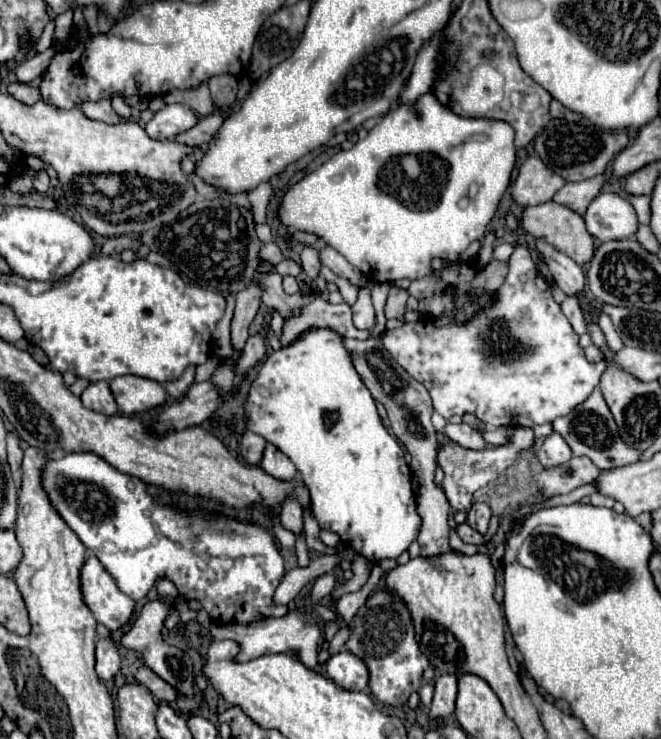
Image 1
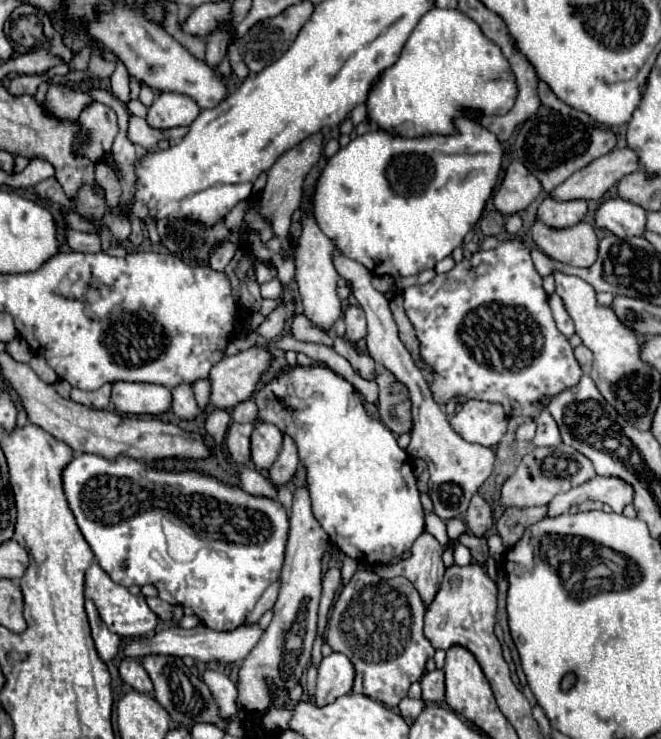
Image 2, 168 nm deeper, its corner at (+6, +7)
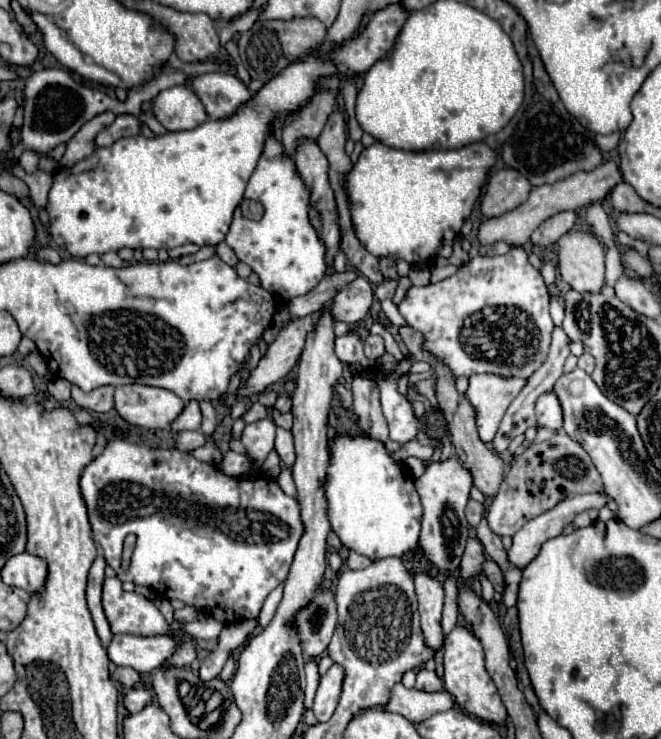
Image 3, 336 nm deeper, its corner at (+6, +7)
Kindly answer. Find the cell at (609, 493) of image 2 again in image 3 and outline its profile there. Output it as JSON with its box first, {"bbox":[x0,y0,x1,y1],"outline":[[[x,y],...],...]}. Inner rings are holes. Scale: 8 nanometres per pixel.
{"bbox":[507,494,607,570],"outline":[[[583,494],[583,496],[575,496],[571,500],[565,500],[563,504],[557,504],[551,512],[545,512],[541,516],[537,516],[535,520],[529,520],[515,536],[513,536],[513,546],[507,550],[507,558],[509,562],[523,570],[529,566],[529,562],[535,560],[535,556],[539,554],[541,546],[559,536],[563,532],[563,528],[573,522],[573,518],[587,510],[587,508],[603,508],[607,502],[605,494]]]}

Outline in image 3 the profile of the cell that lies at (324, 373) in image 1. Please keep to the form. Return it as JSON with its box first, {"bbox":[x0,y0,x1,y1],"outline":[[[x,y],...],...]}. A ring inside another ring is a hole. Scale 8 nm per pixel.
{"bbox":[327,436,421,558],"outline":[[[337,436],[327,472],[329,520],[341,542],[357,554],[377,558],[403,556],[417,546],[421,528],[421,502],[405,466],[391,460],[385,444],[369,436]]]}

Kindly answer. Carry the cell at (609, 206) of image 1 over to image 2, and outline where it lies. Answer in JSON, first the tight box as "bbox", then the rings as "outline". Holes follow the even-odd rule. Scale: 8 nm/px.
{"bbox":[595,198,645,238],"outline":[[[607,198],[595,210],[595,224],[619,238],[641,236],[645,224],[645,210],[623,198]]]}

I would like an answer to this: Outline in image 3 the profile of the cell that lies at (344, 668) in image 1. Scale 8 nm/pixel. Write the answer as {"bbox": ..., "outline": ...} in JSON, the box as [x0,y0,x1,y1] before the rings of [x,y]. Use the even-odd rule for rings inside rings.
{"bbox":[313,664,343,722],"outline":[[[333,664],[329,672],[321,678],[317,694],[315,694],[313,714],[317,722],[327,722],[333,716],[335,706],[339,702],[339,694],[341,694],[341,682],[343,682],[343,668]]]}

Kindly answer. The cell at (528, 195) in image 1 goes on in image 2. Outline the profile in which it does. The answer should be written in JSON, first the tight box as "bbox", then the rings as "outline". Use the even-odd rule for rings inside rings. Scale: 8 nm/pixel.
{"bbox":[493,160,541,216],"outline":[[[513,160],[505,170],[499,190],[493,196],[493,204],[501,214],[509,216],[525,210],[541,194],[541,182],[523,166],[521,160]]]}

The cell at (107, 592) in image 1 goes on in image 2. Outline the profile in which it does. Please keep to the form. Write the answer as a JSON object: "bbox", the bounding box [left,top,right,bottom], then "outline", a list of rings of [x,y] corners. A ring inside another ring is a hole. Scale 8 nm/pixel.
{"bbox":[85,562,157,638],"outline":[[[93,562],[85,574],[85,596],[89,600],[95,602],[101,620],[105,622],[105,626],[119,634],[121,638],[133,638],[133,636],[145,636],[147,632],[151,632],[157,626],[157,616],[151,612],[151,608],[147,606],[143,596],[133,596],[127,588],[117,586],[107,572],[103,572],[103,568],[99,568],[97,562]]]}

